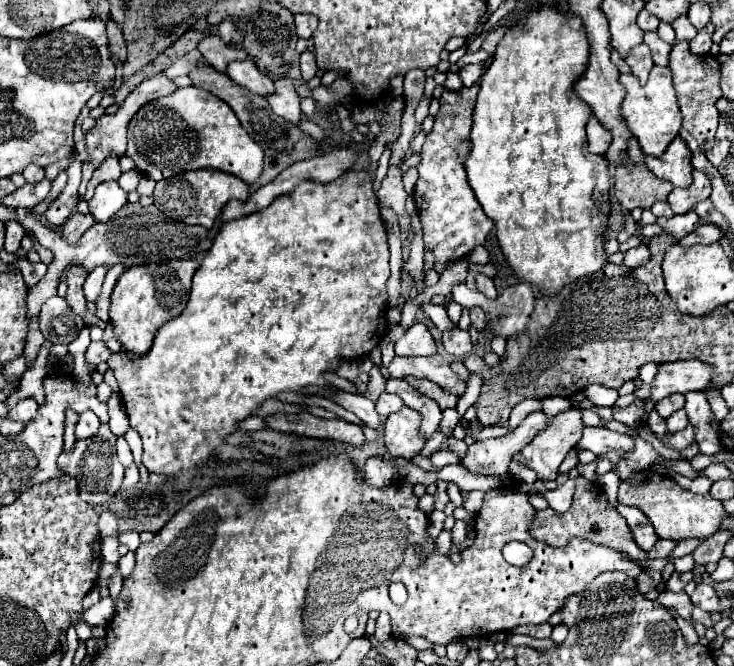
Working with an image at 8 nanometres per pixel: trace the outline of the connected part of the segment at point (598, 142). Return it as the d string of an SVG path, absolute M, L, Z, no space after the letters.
M596 118L588 122L586 130L588 130L588 150L592 150L592 154L606 154L612 142L612 134Z

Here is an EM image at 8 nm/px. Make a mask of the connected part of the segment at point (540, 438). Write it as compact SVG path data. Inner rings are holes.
M570 406L566 412L548 418L548 426L522 450L528 468L532 468L542 482L554 480L562 458L580 442L582 430L584 422L578 406Z

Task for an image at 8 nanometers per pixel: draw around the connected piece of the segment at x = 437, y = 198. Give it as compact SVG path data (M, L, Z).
M478 84L472 88L462 88L460 92L442 92L434 128L422 146L422 162L418 166L420 178L416 184L414 202L424 226L424 244L434 254L434 270L438 274L442 274L448 264L468 256L474 246L484 244L486 236L494 228L494 222L484 214L480 202L476 200L464 170L464 162L472 150L470 128L476 106L476 90Z

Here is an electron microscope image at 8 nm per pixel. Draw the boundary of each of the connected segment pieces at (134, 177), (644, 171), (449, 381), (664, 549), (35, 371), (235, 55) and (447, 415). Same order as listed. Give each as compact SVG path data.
M134 168L134 170L128 170L128 172L124 172L122 178L120 178L120 186L122 186L126 192L132 192L132 190L136 190L140 178L142 178L142 174L140 174L136 168Z
M630 138L628 142L628 164L618 166L614 174L614 192L618 202L626 210L634 208L650 208L658 200L666 200L670 190L674 186L670 182L664 182L656 178L646 162L644 152L636 138Z
M432 354L432 356L394 356L394 360L390 362L388 368L390 378L404 378L404 376L416 376L416 378L428 378L432 382L436 382L438 386L442 386L446 392L462 396L466 392L466 382L460 380L452 368L450 368L450 360L442 358L440 354Z
M658 540L656 546L652 550L648 550L648 556L650 558L668 558L670 552L674 550L674 546L676 546L676 542L672 542L672 540Z
M45 341L39 351L36 362L22 374L19 388L8 398L10 406L14 406L18 400L26 397L35 399L39 406L44 404L45 392L42 379L48 374L47 359L51 345L51 342Z
M206 36L200 44L198 44L198 52L204 56L204 60L214 66L220 72L226 72L226 66L232 60L244 60L248 54L246 50L236 50L228 44L222 42L220 36Z
M448 408L448 410L444 410L442 412L444 416L442 416L442 422L440 422L440 428L438 428L438 432L444 432L444 434L452 434L452 430L454 430L454 426L458 424L458 412L454 410L454 408Z

